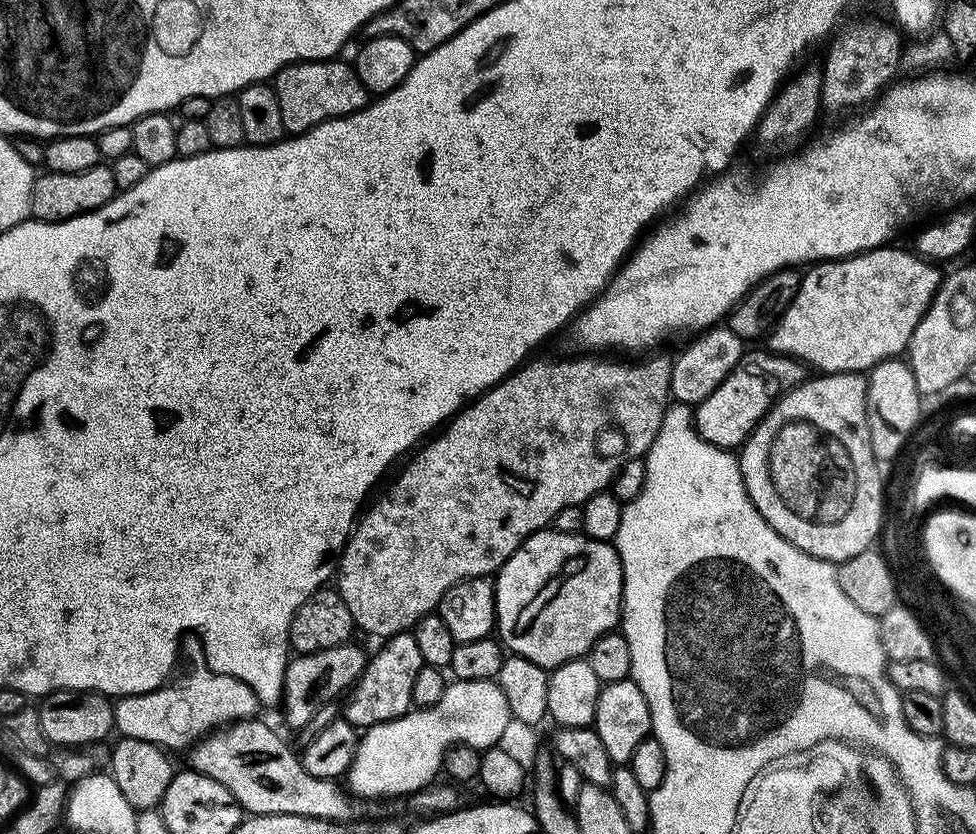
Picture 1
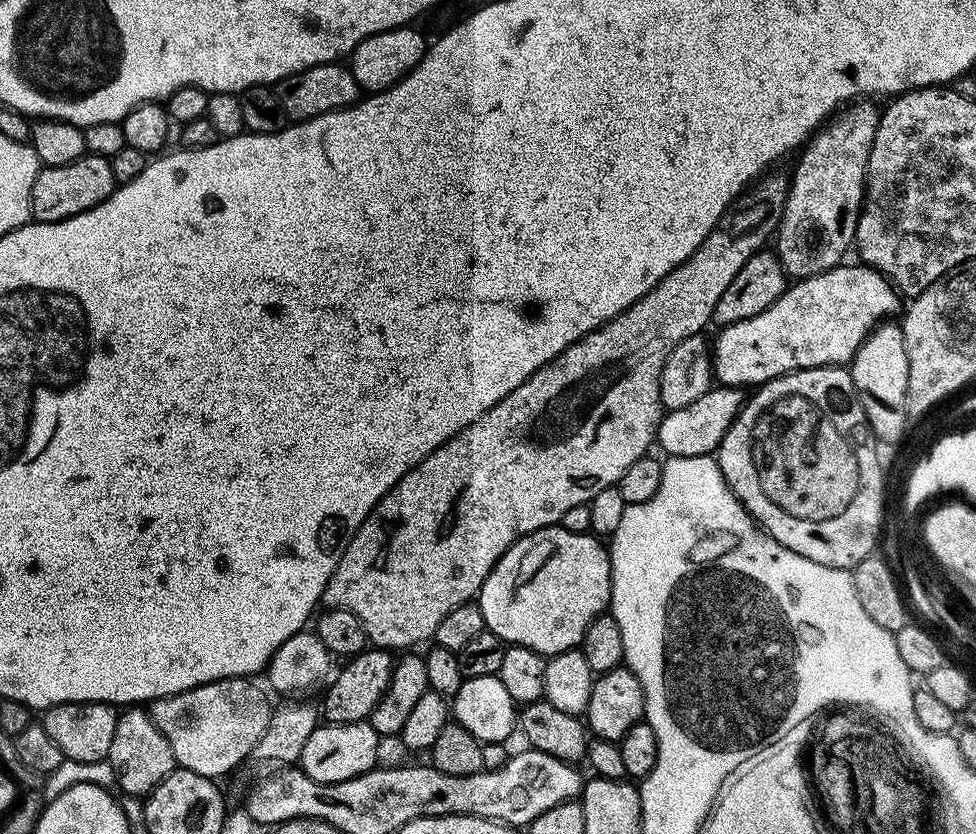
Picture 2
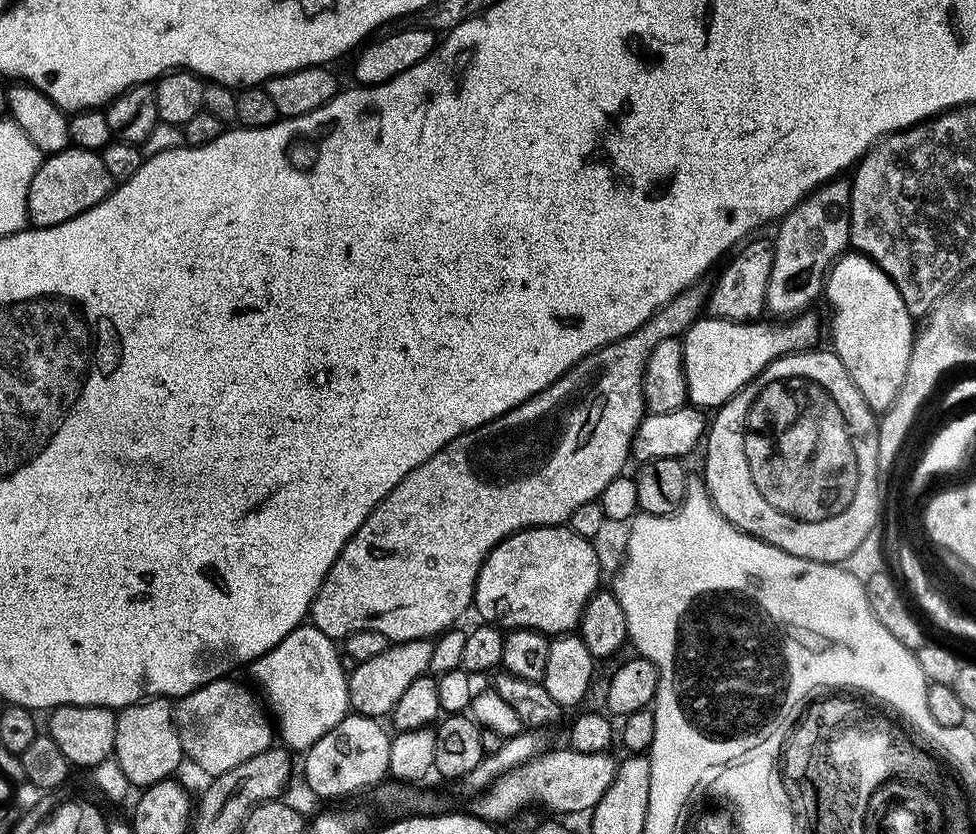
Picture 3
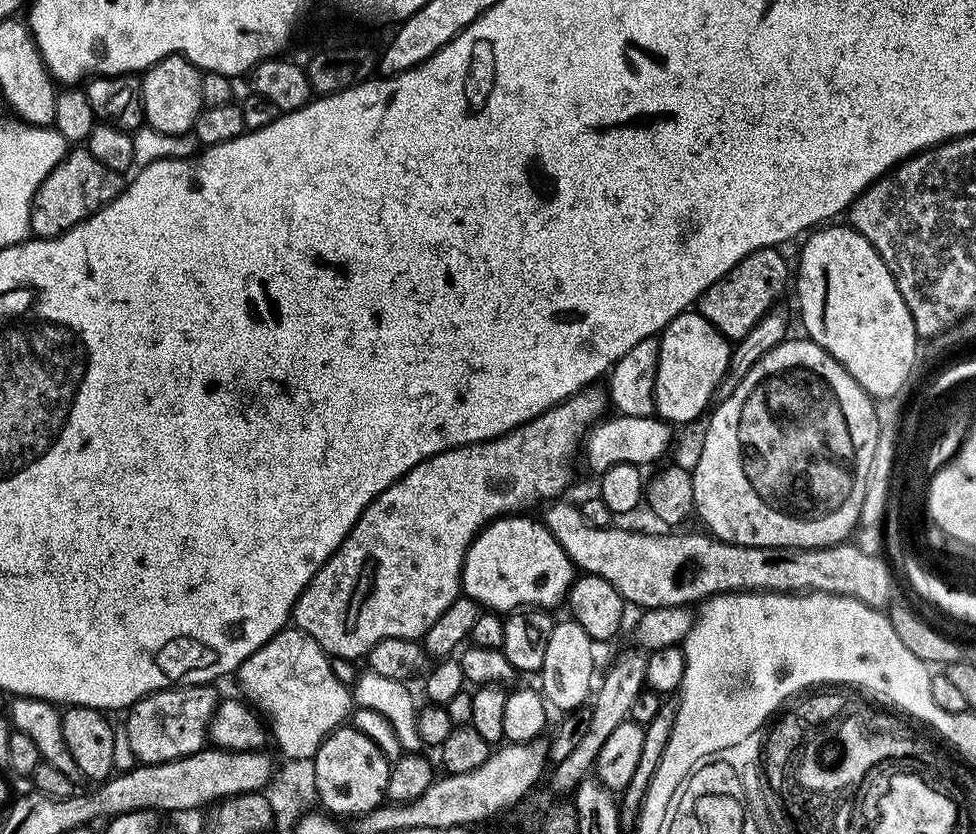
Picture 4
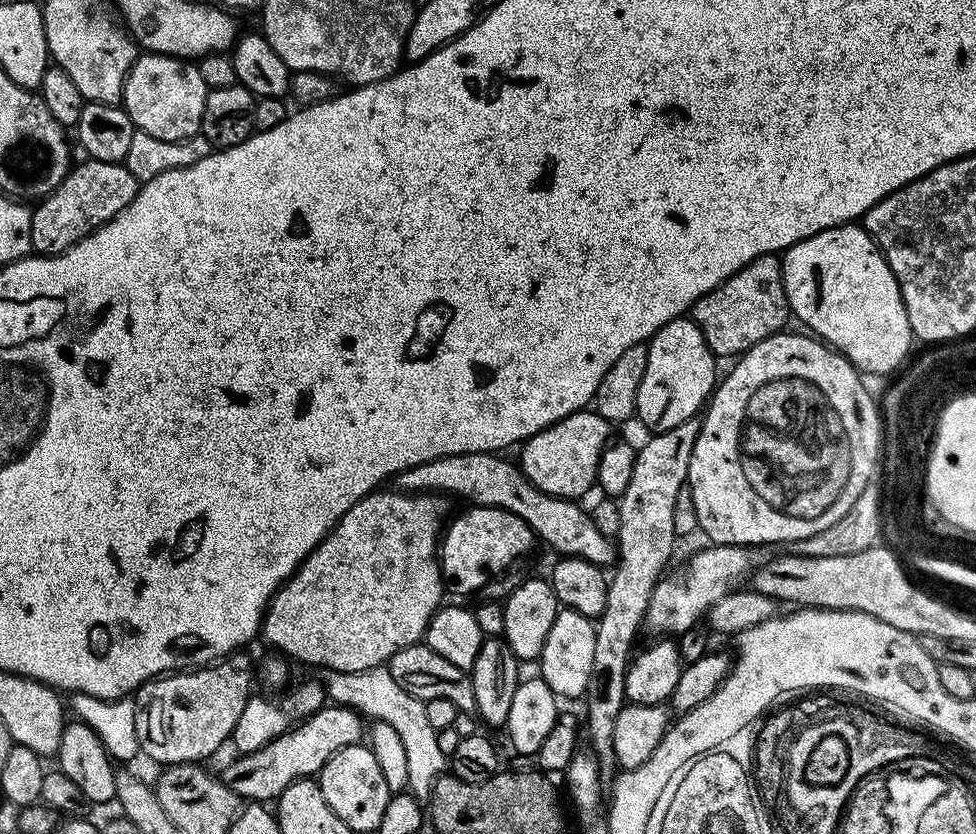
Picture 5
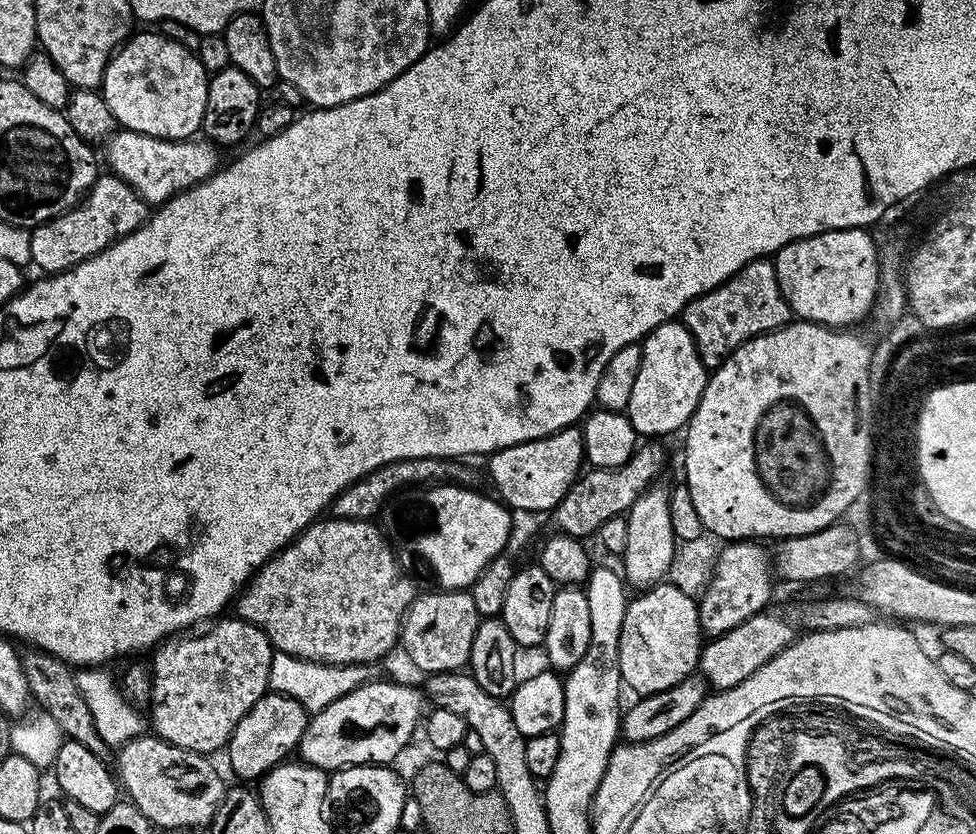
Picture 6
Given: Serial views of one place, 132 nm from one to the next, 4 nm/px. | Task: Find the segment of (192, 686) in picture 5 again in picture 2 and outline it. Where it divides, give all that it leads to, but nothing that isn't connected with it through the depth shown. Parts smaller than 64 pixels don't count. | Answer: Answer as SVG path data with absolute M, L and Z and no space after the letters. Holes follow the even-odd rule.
M140 706L125 707L117 715L107 761L116 775L115 787L121 788L121 793L141 798L153 792L158 782L162 782L162 778L166 778L178 766L174 750L170 750L170 742L166 742L158 726L154 726L151 715Z

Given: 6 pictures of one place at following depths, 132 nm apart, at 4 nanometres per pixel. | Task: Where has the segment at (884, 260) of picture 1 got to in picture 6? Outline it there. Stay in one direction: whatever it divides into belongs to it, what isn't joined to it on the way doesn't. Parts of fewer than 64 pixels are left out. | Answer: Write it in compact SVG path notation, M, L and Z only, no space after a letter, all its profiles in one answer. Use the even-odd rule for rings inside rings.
M667 320L665 324L655 328L652 333L644 337L640 349L642 366L638 366L638 378L634 382L634 390L630 393L630 402L626 409L628 420L634 426L637 437L640 438L664 438L660 436L666 435L667 432L679 433L691 420L702 398L704 388L708 384L709 369L705 368L698 354L690 330L686 330L684 323L676 320Z

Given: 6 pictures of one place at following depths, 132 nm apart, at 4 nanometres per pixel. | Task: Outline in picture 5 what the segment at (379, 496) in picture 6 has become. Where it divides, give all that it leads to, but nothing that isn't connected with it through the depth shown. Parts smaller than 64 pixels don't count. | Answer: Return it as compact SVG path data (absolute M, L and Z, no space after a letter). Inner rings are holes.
M467 452L453 456L439 456L430 462L422 462L413 468L397 472L395 487L401 492L419 494L430 492L445 497L461 496L472 506L501 508L526 522L530 530L545 540L561 557L577 556L591 564L608 566L617 559L617 545L598 526L591 515L579 508L576 500L563 500L546 494L525 478L515 463L503 460L503 455L494 452Z

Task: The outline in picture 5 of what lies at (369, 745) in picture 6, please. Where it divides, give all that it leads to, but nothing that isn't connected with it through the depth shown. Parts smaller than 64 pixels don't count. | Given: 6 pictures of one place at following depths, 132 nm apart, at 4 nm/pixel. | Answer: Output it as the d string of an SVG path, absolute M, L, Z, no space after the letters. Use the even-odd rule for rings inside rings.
M325 706L257 752L237 755L237 760L230 761L228 769L222 772L222 779L245 801L275 802L294 781L315 777L338 750L361 743L365 736L366 724L359 712L352 708Z

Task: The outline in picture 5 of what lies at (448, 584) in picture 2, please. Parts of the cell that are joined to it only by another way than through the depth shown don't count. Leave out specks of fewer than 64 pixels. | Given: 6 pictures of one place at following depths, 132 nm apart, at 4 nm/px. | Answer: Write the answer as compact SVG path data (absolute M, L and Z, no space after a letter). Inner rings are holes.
M391 490L392 492L384 491L374 491L368 496L361 498L354 506L350 506L350 510L346 510L346 514L342 514L342 518L336 521L336 525L332 527L327 538L302 561L292 577L272 596L268 607L264 609L262 640L264 636L266 643L273 644L276 647L273 649L290 658L297 656L304 664L317 664L318 667L324 668L323 670L361 672L362 670L370 670L371 668L387 665L388 659L399 648L405 648L411 644L419 644L423 641L424 631L428 629L428 623L432 621L432 616L435 612L439 612L442 607L440 599L446 596L444 574L440 570L438 545L442 539L442 529L445 527L446 517L449 515L449 501L443 495L430 492L413 494L399 490Z

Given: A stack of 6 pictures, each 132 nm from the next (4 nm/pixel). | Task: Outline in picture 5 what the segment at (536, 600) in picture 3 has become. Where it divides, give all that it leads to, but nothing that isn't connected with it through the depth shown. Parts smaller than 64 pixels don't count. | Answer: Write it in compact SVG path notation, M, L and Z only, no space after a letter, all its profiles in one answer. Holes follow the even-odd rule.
M479 506L467 510L469 512L461 516L451 517L438 545L440 570L444 574L447 591L456 596L464 596L467 592L476 594L490 578L515 565L521 559L519 556L526 555L534 541L530 526L506 510Z

